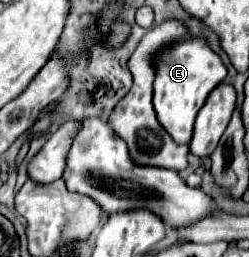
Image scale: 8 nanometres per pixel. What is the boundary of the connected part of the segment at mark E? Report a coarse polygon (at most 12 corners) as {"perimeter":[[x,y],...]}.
{"perimeter":[[204,39],[156,59],[154,107],[182,145],[226,67]]}

